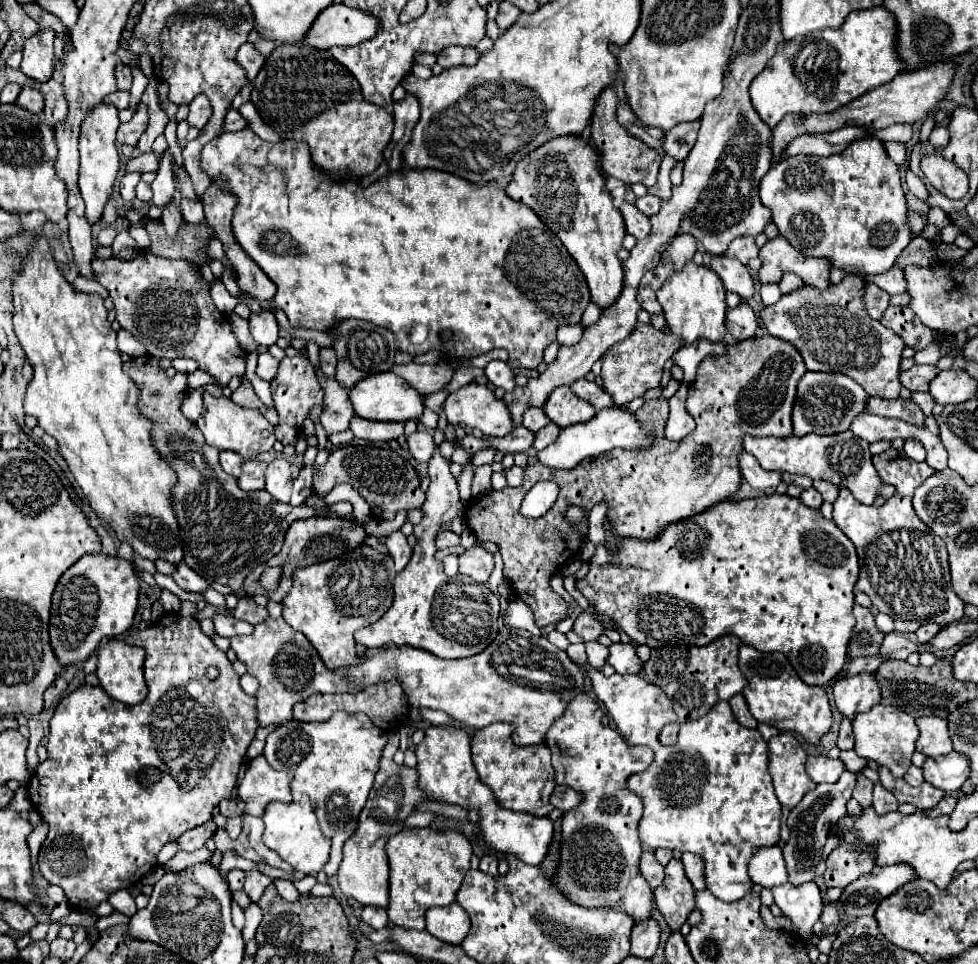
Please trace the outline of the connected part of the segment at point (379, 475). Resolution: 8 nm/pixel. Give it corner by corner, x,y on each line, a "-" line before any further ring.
348,444
332,450
326,464
314,474
314,488
320,496
326,496
336,484
350,484
358,490
370,504
374,518
392,520
398,510
414,510
424,504
424,492
420,490
416,470
386,444

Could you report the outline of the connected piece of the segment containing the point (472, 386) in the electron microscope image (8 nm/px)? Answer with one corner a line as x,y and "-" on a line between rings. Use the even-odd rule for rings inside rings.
470,382
446,398
444,414
448,424
480,430
488,436
506,436
512,430
510,412
488,386

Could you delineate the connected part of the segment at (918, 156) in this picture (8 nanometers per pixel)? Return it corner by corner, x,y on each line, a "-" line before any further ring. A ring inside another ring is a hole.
926,142
926,144
916,144
914,146
914,150
912,150
912,154
910,154
910,170
920,178
920,180
924,180
924,172
920,170
920,160
924,158
924,156
928,156
928,154
936,154
936,150

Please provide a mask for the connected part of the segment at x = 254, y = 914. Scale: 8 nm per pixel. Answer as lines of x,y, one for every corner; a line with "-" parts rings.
250,904
246,910
244,910
244,916
246,916
246,924
242,928
242,936
244,940
254,940
254,934
256,934
260,922
262,922
262,910
258,904

